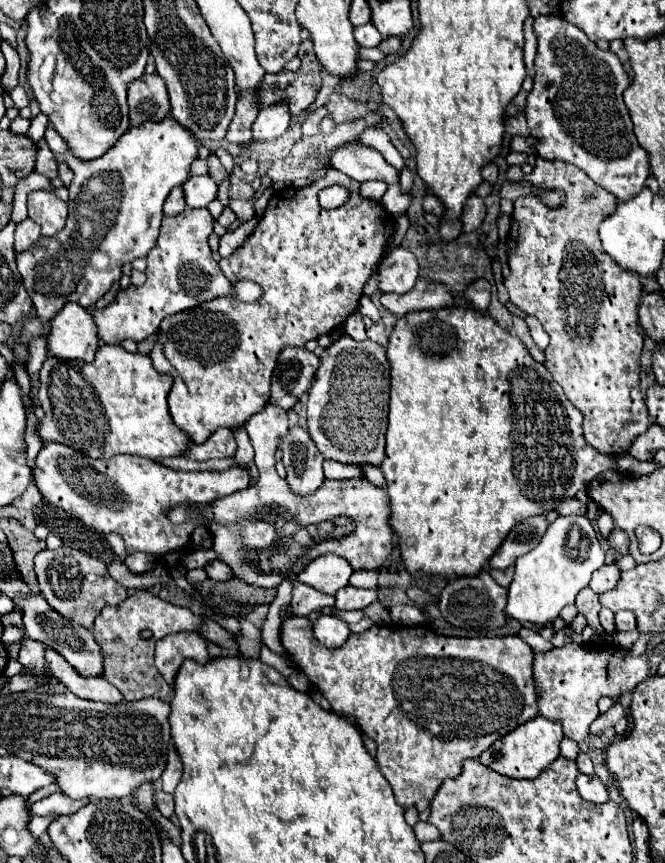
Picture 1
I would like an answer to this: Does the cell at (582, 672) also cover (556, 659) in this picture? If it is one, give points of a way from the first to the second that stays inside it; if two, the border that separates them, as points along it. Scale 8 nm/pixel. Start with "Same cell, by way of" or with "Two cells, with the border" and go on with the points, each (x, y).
Same cell, by way of (571, 663)

